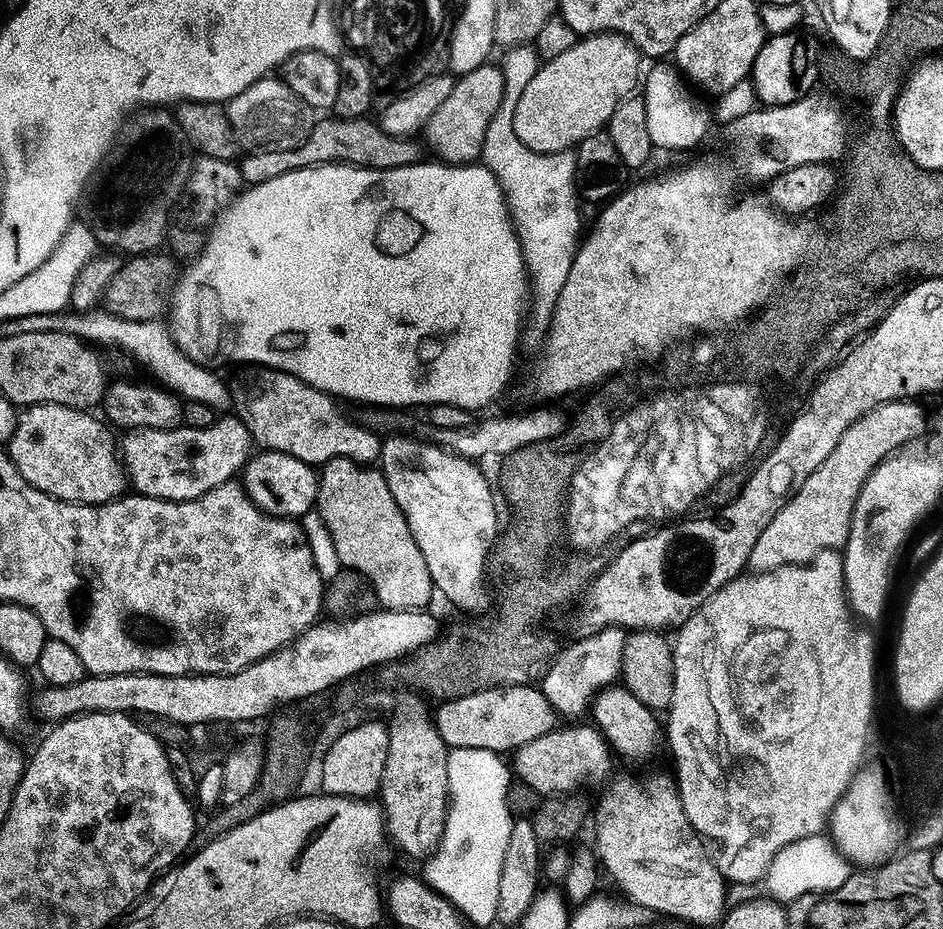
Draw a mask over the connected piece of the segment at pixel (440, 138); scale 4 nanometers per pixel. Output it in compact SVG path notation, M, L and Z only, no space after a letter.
M486 62L474 70L463 73L453 83L446 102L439 106L422 128L427 147L436 155L433 157L439 158L443 163L457 166L479 161L487 127L490 126L491 119L499 110L503 98L504 78L501 69L496 64L494 66L492 62Z

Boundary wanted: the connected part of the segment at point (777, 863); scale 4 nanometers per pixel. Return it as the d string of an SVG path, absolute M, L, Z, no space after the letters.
M827 835L807 836L793 844L787 844L770 862L762 877L763 890L771 899L791 902L811 892L833 892L846 883L850 875L849 861L836 851L836 845Z

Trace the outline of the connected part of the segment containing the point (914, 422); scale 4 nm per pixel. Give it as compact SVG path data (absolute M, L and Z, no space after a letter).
M914 398L892 400L890 403L872 408L862 418L853 422L843 432L842 438L839 439L826 461L822 462L814 474L808 476L801 488L797 489L791 499L780 508L779 514L767 524L766 530L762 532L751 550L751 556L748 559L749 569L757 573L768 572L770 569L780 568L782 565L807 564L818 553L841 549L848 541L849 524L852 521L857 496L873 470L886 457L917 441L914 439L925 430L926 412L919 404L920 402Z

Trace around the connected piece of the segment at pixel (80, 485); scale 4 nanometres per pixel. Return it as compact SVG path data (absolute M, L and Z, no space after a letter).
M30 404L16 417L14 434L6 442L6 451L18 474L30 486L71 504L107 504L126 492L126 473L118 455L118 444L112 441L103 419L95 420L88 410L61 404Z

